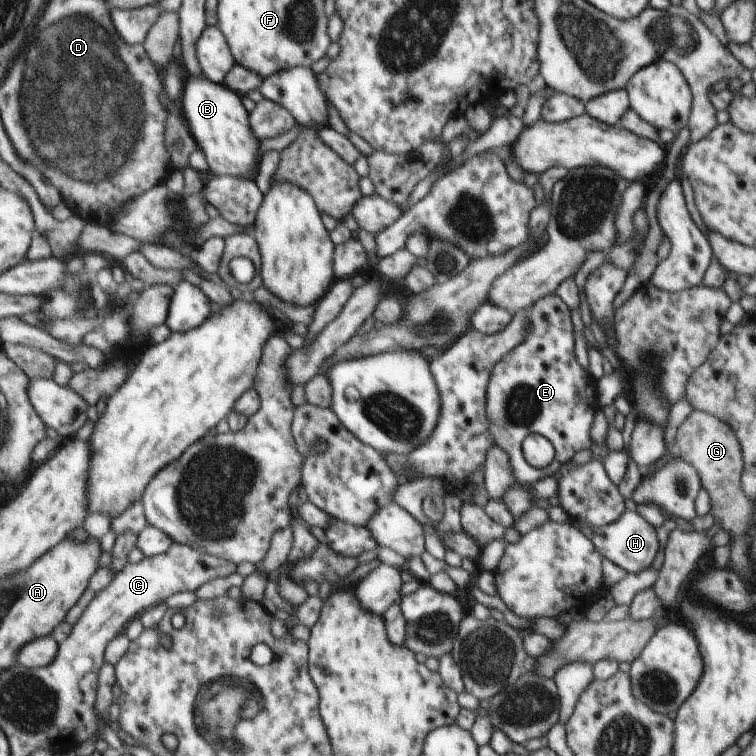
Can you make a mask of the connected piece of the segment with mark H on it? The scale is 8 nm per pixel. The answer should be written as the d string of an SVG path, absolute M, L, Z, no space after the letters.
M625 510L622 517L614 523L594 527L583 523L571 521L573 526L578 528L590 541L594 549L604 558L620 566L626 573L640 573L651 568L656 554L660 548L657 532L637 512Z

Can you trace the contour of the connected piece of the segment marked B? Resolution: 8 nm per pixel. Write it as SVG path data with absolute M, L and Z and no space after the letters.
M188 74L177 104L191 136L206 156L210 171L214 175L255 181L261 164L261 141L253 134L249 124L249 112L242 105L241 98L242 96L235 94L224 84L212 83L205 76L192 77Z

